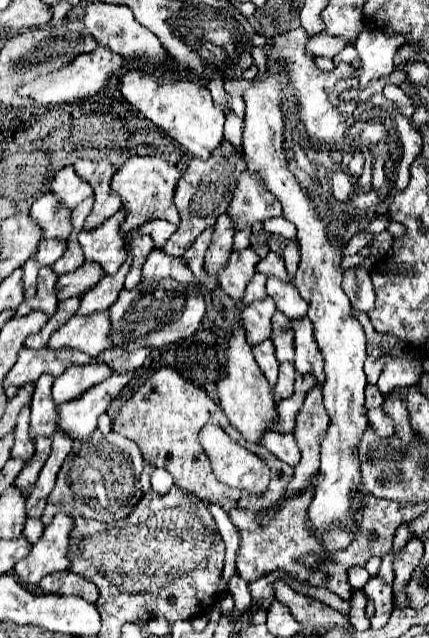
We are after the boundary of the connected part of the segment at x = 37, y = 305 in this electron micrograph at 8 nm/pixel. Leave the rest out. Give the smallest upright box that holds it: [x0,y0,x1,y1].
[17,267,59,317]

